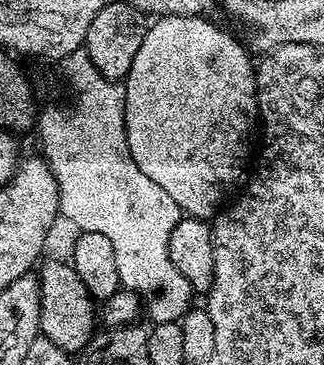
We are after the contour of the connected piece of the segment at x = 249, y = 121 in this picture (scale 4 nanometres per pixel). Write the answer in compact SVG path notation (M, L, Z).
M165 16L156 19L155 24L152 23L148 27L145 38L141 42L141 50L137 50L137 54L133 58L133 66L125 78L127 89L125 94L125 130L133 162L137 162L137 166L141 166L143 173L148 178L153 178L153 182L157 182L157 186L161 186L161 190L165 190L165 194L169 194L169 198L173 198L173 202L177 202L180 213L206 221L210 221L224 207L224 201L228 199L228 197L226 198L227 192L233 191L232 193L234 193L240 187L241 181L248 171L247 159L250 156L252 159L253 156L251 135L254 132L256 135L257 121L259 120L259 93L255 86L256 65L253 60L251 64L252 53L248 51L245 44L245 49L243 49L243 44L237 37L230 36L225 29L218 28L213 21L214 19L206 16Z

